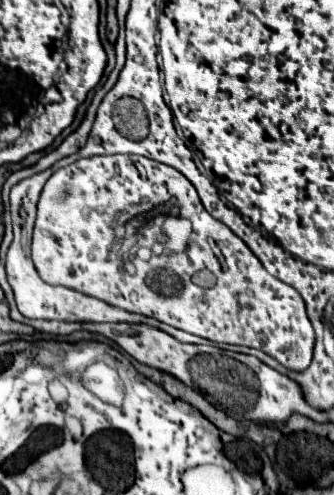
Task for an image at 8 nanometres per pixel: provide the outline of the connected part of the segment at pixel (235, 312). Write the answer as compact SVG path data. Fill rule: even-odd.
M94 155L94 157L86 157L86 159L78 159L78 161L74 161L74 163L70 163L70 165L66 165L66 167L62 167L62 169L58 169L58 171L54 171L54 173L52 173L52 177L50 177L50 179L48 179L48 181L46 181L46 185L44 185L44 189L42 189L42 195L40 195L40 201L38 201L38 217L36 217L36 225L34 225L34 235L32 235L32 247L30 247L30 249L32 249L32 261L34 261L34 267L36 267L36 271L38 271L38 275L40 275L40 277L42 277L42 279L44 279L44 281L46 281L46 283L50 283L50 285L60 285L60 287L68 287L68 289L74 289L74 291L80 291L80 293L84 293L84 295L90 295L90 297L96 297L96 299L104 299L104 303L110 303L110 305L114 305L114 307L120 307L120 309L126 309L126 311L130 311L130 313L140 313L140 315L146 315L146 317L154 317L154 319L158 319L158 321L162 321L162 323L166 323L166 325L172 325L172 327L176 327L176 329L182 329L182 331L188 331L188 333L192 333L192 335L198 335L198 337L204 337L204 339L210 339L210 341L214 341L214 343L230 343L230 345L246 345L246 347L254 347L254 349L260 349L260 351L264 351L264 353L266 353L266 355L270 355L270 357L274 357L274 359L276 359L276 361L278 361L278 363L280 363L280 365L284 365L284 367L286 367L286 369L290 369L290 371L304 371L304 369L306 369L306 367L308 367L308 365L310 365L310 361L312 361L312 349L314 349L314 341L316 341L316 335L314 335L314 331L312 331L312 323L310 323L310 319L308 319L308 315L306 315L306 305L304 305L304 299L302 299L302 295L300 295L300 293L298 293L298 291L296 291L296 289L294 289L294 287L290 287L290 285L286 285L286 283L282 283L282 281L280 281L280 279L276 279L276 277L272 277L272 275L270 275L270 273L268 273L268 271L266 271L266 269L264 269L264 265L262 265L262 263L260 263L260 261L258 261L258 257L256 257L256 255L254 255L254 253L252 253L252 251L250 251L250 249L248 249L248 245L246 245L246 243L244 243L244 241L242 241L242 239L240 239L240 237L236 237L236 235L234 235L234 233L232 233L232 231L230 231L230 229L228 229L228 227L226 227L226 225L224 225L224 223L220 223L220 221L216 221L216 219L214 219L214 217L210 217L210 215L208 215L208 213L206 213L206 209L205 209L205 208L204 208L204 207L203 207L203 205L202 205L202 203L201 203L201 201L200 201L200 199L198 199L198 193L197 193L197 191L196 191L196 189L195 189L195 188L194 188L194 185L192 185L192 183L190 183L190 181L188 181L188 179L186 179L186 177L184 177L184 175L182 175L182 173L180 173L180 172L179 172L179 171L177 171L177 170L176 170L176 169L174 169L174 168L173 168L173 167L170 167L170 166L168 166L168 165L165 165L165 164L162 164L162 163L158 163L158 161L154 161L154 160L152 160L152 159L148 159L148 157L140 157L140 155ZM160 199L162 199L162 203L166 203L166 201L174 201L174 203L177 203L177 204L178 204L178 207L179 207L179 213L180 213L180 215L181 215L181 216L183 216L183 217L185 217L185 218L187 218L187 219L189 219L189 220L190 220L190 222L191 222L191 224L192 224L192 228L193 228L193 231L192 231L192 235L190 235L190 241L188 241L188 249L186 249L186 251L184 251L184 253L180 253L180 255L176 255L176 253L164 253L164 255L160 255L160 257L152 257L152 256L153 256L153 255L155 255L155 254L154 254L154 253L153 253L153 252L152 252L152 245L153 245L153 244L154 244L154 243L155 243L155 242L154 242L154 238L153 238L153 237L152 237L152 238L146 238L146 237L145 237L145 236L143 236L143 235L142 235L142 222L143 222L143 223L148 223L148 222L150 222L150 221L151 221L151 220L150 220L150 219L148 219L148 218L146 218L146 217L144 217L144 216L142 216L142 215L140 215L140 216L136 216L136 217L134 217L134 215L138 215L138 213L142 213L142 203L160 203ZM130 217L134 217L134 218L133 218L133 219L131 219L131 220L130 220L130 221L129 221L129 222L128 222L128 223L127 223L127 224L126 224L126 233L125 233L125 236L124 236L124 237L123 237L123 239L122 239L122 241L118 241L118 237L116 237L116 235L114 235L114 227L120 227L120 223L124 223L124 221L128 221L128 219L130 219ZM208 237L212 237L212 239L214 239L214 243L216 243L216 245L218 245L218 249L220 249L220 251L222 251L222 255L224 255L224 259L226 259L226 271L222 271L222 267L220 267L220 263L218 263L218 259L216 259L216 257L214 257L214 253L212 253L212 249L210 249L210 245L208 245L208 241L206 241L206 239L208 239ZM204 267L206 267L206 269L210 269L210 271L212 271L212 273L214 273L214 275L216 275L216 285L214 285L214 287L210 287L210 289L202 289L202 287L198 287L198 285L194 285L194 283L192 283L192 275L194 275L194 273L196 273L196 271L198 271L198 269L204 269Z

